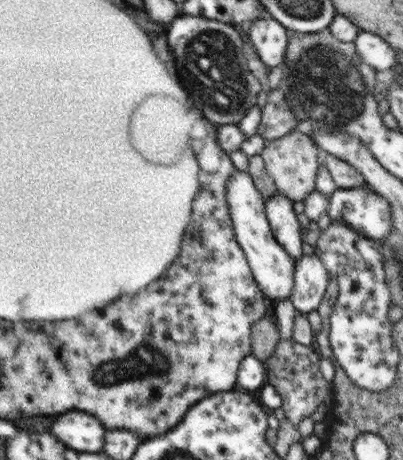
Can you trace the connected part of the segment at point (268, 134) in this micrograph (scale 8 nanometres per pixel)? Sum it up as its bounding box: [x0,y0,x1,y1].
[257,89,297,142]

